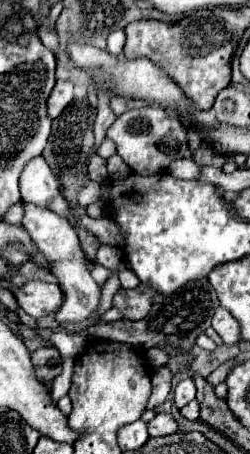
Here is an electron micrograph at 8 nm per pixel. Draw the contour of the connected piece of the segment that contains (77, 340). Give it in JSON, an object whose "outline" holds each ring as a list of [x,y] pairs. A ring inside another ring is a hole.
{"outline":[[[51,332],[49,342],[61,352],[61,358],[79,358],[85,348],[85,338],[79,334],[65,334],[65,332]]]}

